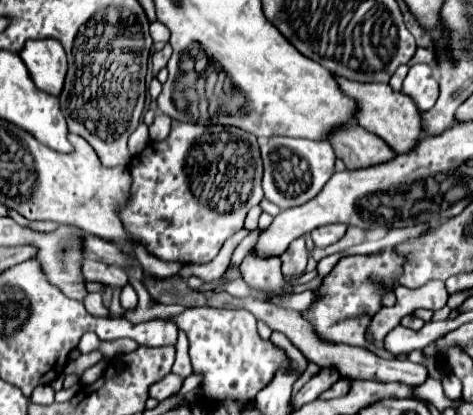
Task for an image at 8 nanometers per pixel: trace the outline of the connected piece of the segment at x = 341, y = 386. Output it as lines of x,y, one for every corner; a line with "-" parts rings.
338,379
330,389
326,389
320,397
322,399
334,399
334,397
342,397
344,393
348,393
348,387
350,387
350,381
348,379

